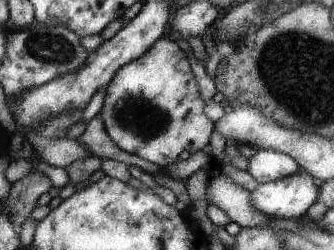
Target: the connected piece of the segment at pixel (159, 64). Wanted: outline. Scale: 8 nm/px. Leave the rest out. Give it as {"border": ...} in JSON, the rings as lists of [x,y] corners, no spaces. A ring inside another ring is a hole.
{"border":[[[161,37],[141,58],[122,66],[105,89],[106,96],[99,112],[105,121],[106,131],[121,150],[165,168],[175,163],[181,152],[187,150],[195,154],[211,144],[216,122],[207,118],[205,100],[201,98],[199,82],[195,80],[187,53],[173,39]]]}

